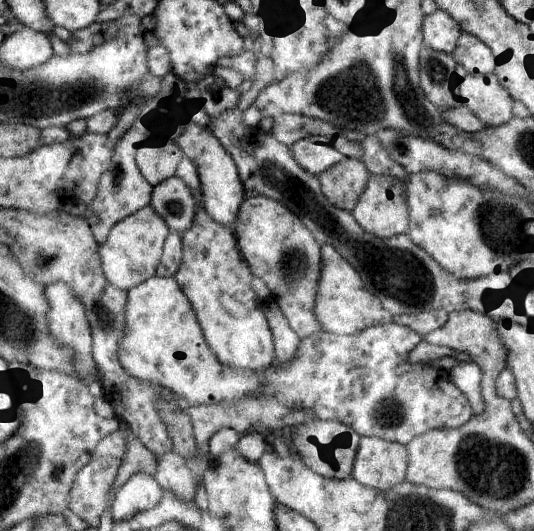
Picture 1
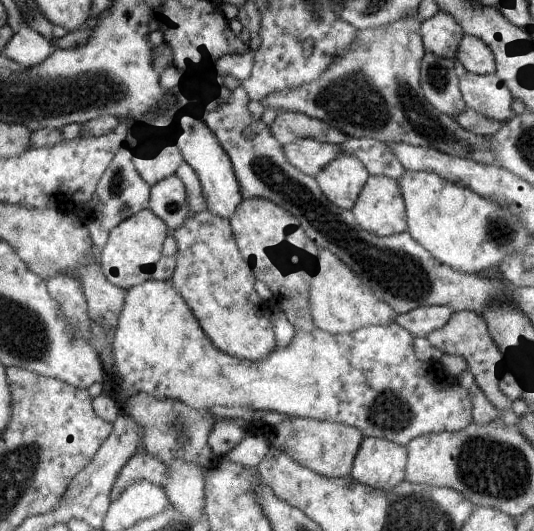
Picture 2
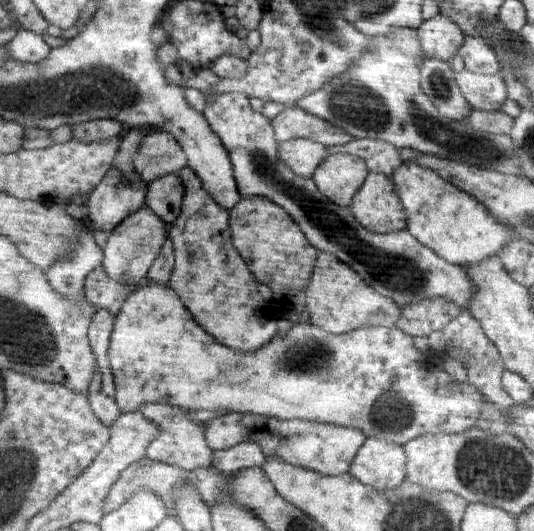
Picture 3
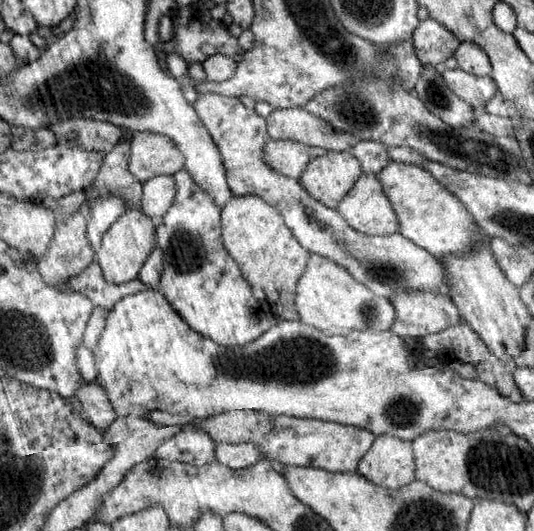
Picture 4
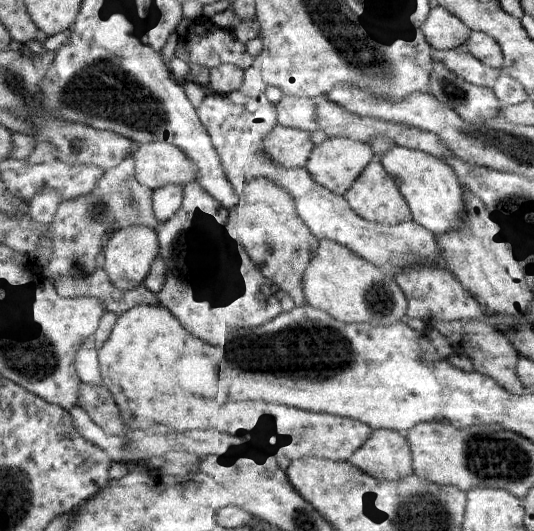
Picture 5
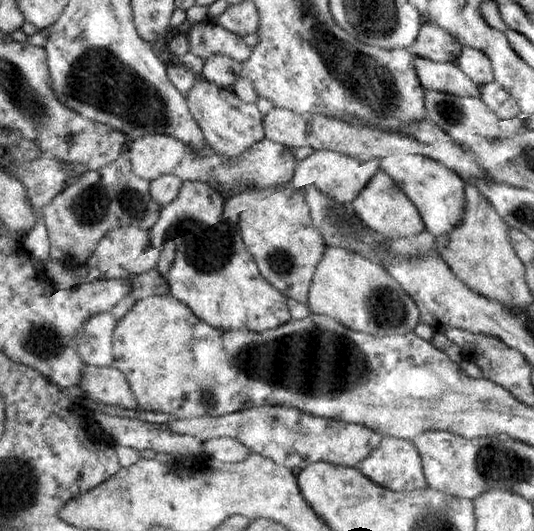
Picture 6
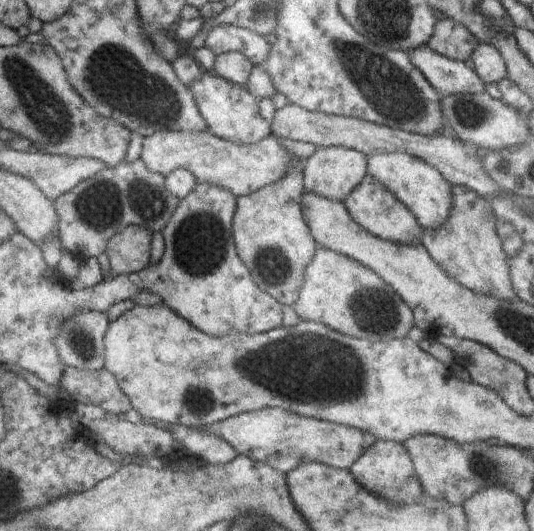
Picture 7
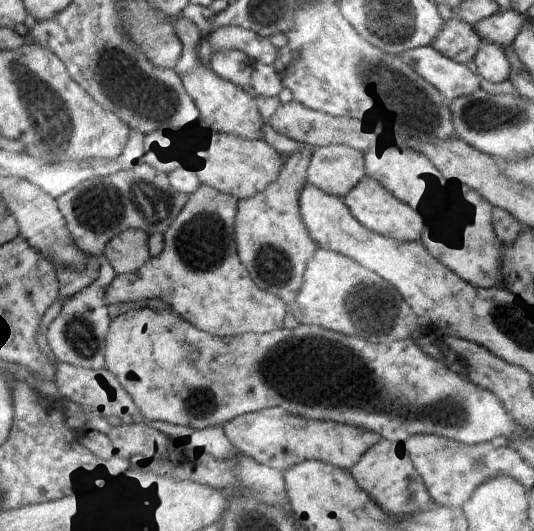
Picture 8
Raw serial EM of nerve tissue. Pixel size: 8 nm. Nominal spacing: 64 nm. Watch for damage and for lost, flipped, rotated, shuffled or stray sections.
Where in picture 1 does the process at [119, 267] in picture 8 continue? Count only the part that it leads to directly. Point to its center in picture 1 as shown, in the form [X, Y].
[135, 248]

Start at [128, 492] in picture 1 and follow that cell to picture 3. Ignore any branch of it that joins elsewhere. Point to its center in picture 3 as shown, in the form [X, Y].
[143, 513]

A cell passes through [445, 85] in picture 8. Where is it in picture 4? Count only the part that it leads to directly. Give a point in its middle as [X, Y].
[478, 92]

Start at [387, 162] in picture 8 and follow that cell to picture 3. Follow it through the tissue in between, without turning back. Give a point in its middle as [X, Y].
[451, 222]

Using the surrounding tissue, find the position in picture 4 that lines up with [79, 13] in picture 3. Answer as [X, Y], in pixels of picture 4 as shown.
[72, 15]

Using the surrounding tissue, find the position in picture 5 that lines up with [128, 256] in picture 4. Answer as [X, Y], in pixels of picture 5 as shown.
[133, 265]

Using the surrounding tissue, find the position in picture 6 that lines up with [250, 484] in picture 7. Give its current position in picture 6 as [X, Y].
[260, 480]

